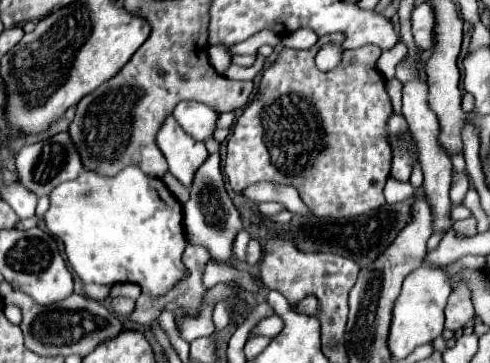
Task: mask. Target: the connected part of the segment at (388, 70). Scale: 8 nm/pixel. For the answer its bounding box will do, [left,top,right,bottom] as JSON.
[379,43,407,77]

